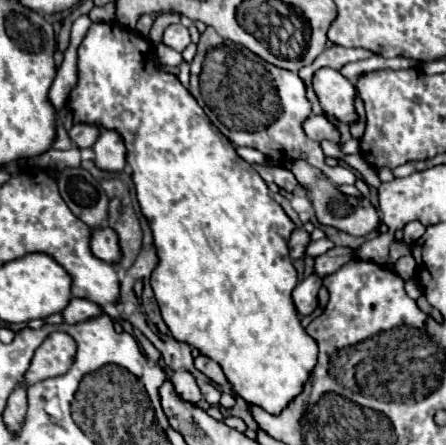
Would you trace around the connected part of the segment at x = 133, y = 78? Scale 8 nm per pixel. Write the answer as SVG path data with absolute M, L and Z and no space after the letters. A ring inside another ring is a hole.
M102 21L92 23L82 45L78 47L78 85L72 89L70 99L68 99L68 107L74 111L74 123L96 123L102 129L114 129L124 137L124 143L128 149L128 165L132 167L132 177L136 183L138 201L140 201L144 217L148 219L148 223L152 227L154 245L156 245L158 257L160 257L160 263L154 269L150 283L152 283L158 307L162 311L162 319L168 325L170 333L178 341L196 347L202 355L216 361L222 367L226 379L232 383L234 391L246 403L258 405L264 411L278 415L282 409L288 407L288 403L294 397L298 397L302 393L304 383L308 381L308 377L316 365L316 357L318 357L318 345L302 327L298 311L292 303L292 289L298 283L298 273L290 261L286 243L288 243L290 233L296 227L288 219L284 209L270 197L268 187L266 187L264 179L256 173L256 169L250 163L246 163L244 159L240 159L240 163L238 163L238 155L236 155L234 147L230 147L230 141L218 129L214 129L214 125L210 123L210 119L206 117L202 107L194 101L194 97L190 97L190 91L182 87L178 77L158 69L158 61L156 61L156 55L154 55L150 43L144 41L142 37L138 37L138 33L132 35L130 31L122 31L122 29L118 33L118 31L114 31L114 27L116 27L116 23L102 23Z

